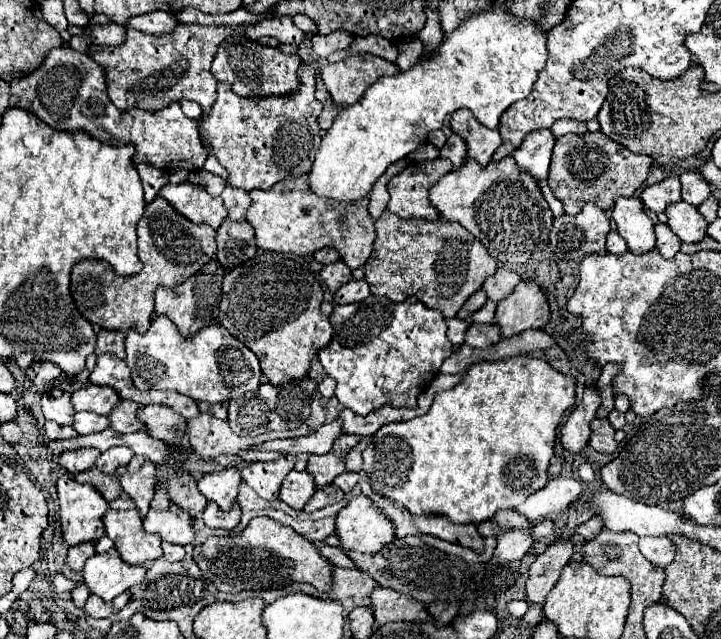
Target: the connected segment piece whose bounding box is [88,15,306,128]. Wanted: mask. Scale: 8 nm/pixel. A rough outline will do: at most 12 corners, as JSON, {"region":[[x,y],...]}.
{"region":[[292,17],[238,31],[180,23],[154,37],[126,29],[88,53],[118,109],[216,101],[210,63],[228,35],[300,45]]}

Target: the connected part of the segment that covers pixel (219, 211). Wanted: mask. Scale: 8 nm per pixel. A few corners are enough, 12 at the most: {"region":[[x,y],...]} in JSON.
{"region":[[190,181],[160,197],[190,221],[218,229],[228,217],[220,197]]}

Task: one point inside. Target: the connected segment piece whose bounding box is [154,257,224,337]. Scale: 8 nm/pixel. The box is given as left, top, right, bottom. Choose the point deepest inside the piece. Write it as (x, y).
(194, 304)

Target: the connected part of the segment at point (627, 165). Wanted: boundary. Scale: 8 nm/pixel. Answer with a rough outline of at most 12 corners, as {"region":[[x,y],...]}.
{"region":[[602,131],[556,139],[548,185],[576,215],[610,209],[652,159]]}

